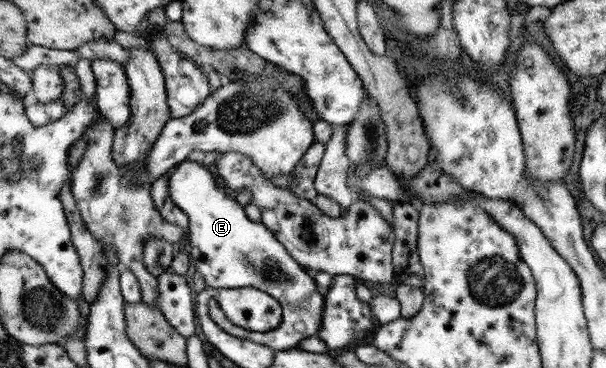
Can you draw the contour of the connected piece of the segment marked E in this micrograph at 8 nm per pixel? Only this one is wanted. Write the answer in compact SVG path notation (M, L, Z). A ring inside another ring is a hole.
M188 158L173 168L169 177L168 193L183 209L189 219L186 248L196 261L196 269L204 277L205 284L214 289L255 287L271 295L283 309L283 320L277 328L262 333L249 333L234 325L212 299L209 311L212 318L230 335L274 348L275 351L298 348L303 339L319 335L323 320L325 297L318 289L311 273L289 254L289 250L275 232L262 222L250 221L246 212L234 199L218 189L212 181L212 173L199 162Z

